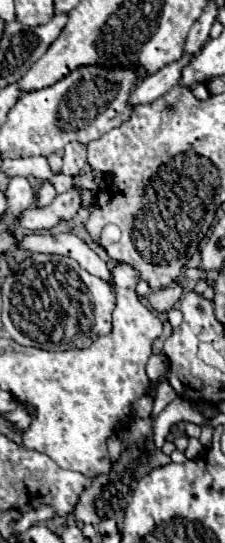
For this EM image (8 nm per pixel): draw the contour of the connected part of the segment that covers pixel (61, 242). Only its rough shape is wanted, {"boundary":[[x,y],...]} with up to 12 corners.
{"boundary":[[27,234],[31,254],[59,254],[109,280],[107,264],[75,234]]}

